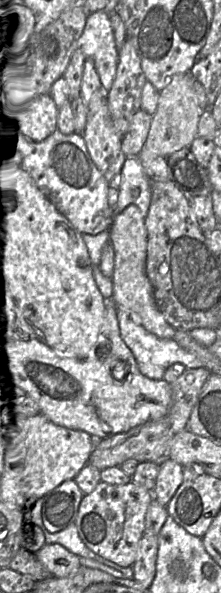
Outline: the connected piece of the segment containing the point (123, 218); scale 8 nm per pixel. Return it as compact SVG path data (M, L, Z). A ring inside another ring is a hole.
M130 204L122 212L114 214L109 231L114 250L114 271L111 277L114 303L130 312L147 331L158 338L173 339L176 329L166 321L159 310L147 276L147 234L140 209Z

